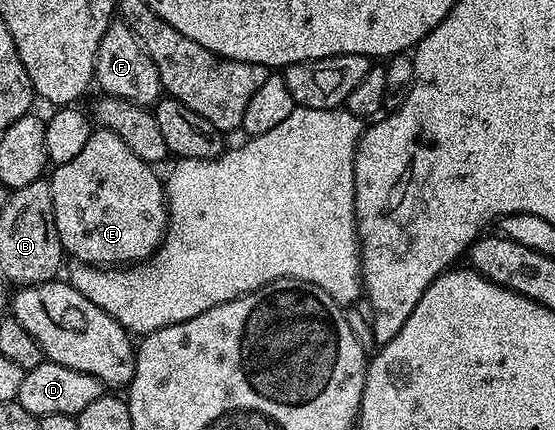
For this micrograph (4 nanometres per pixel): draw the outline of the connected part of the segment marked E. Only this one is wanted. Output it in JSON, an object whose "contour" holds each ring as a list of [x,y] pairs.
{"contour":[[[104,129],[94,130],[92,137],[83,145],[83,149],[72,161],[56,164],[52,168],[47,182],[51,189],[51,201],[53,202],[53,212],[55,213],[55,229],[59,233],[59,241],[66,256],[74,255],[77,263],[91,263],[94,265],[132,265],[142,262],[149,258],[156,251],[157,246],[161,243],[161,238],[165,236],[165,228],[169,225],[169,209],[165,202],[165,189],[163,186],[162,176],[157,176],[150,164],[143,162],[115,133]]]}

